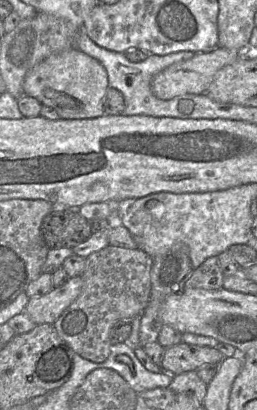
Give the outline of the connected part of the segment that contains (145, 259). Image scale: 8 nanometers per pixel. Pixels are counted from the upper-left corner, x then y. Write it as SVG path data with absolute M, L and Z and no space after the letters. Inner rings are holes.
M107 246L97 252L90 254L88 257L85 258L85 261L86 261L85 270L81 275L83 286L80 294L70 304L70 306L61 313L59 318L52 325L56 330L57 334L59 335L59 337L76 354L94 363L101 363L105 361L110 354L110 347L111 347L110 331L114 326L114 324L119 320L133 318L136 316L142 316L145 308L147 307L150 300L150 295L151 295L151 270L152 270L154 258L140 249L126 249L126 248L120 248L120 247Z

